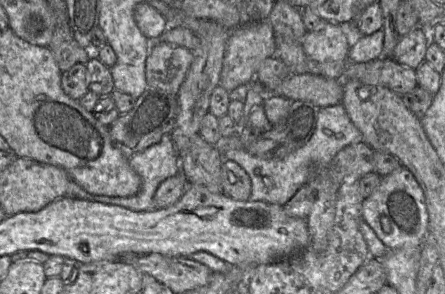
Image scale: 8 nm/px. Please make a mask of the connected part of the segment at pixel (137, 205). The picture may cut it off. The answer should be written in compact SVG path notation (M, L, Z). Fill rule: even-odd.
M165 134L162 136L161 140L149 146L145 150L132 155L129 158L129 165L131 168L139 174L142 179L142 186L140 191L131 197L108 197L108 196L100 196L93 195L85 191L81 186L79 186L73 180L68 186L67 195L77 199L95 201L108 205L117 205L124 207L126 209L136 211L136 212L144 212L155 209L154 206L154 194L159 187L159 185L165 181L166 179L178 174L181 172L181 163L179 160L179 153L174 145L174 142L169 134Z

